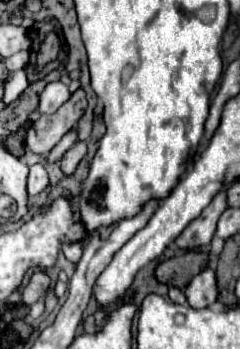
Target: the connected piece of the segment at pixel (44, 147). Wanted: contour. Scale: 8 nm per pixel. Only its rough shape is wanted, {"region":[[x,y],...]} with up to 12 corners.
{"region":[[78,89],[56,113],[26,131],[24,145],[46,155],[86,109]]}

